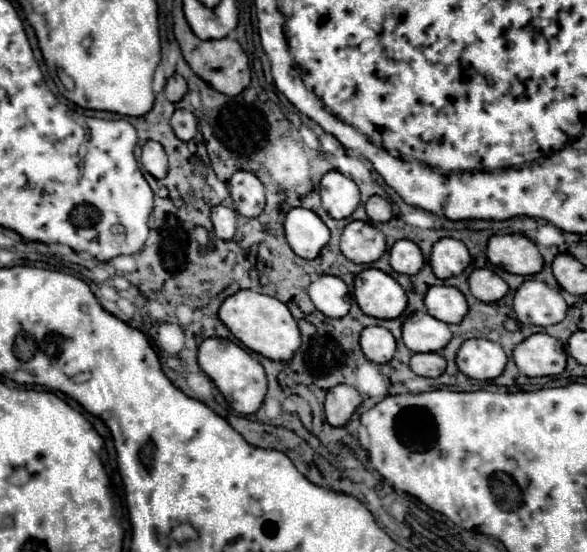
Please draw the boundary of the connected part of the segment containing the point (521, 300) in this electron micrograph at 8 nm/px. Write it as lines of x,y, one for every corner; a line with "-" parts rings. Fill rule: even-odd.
528,279
516,289
514,311
516,319
524,325
554,325
566,317
566,301
550,285

